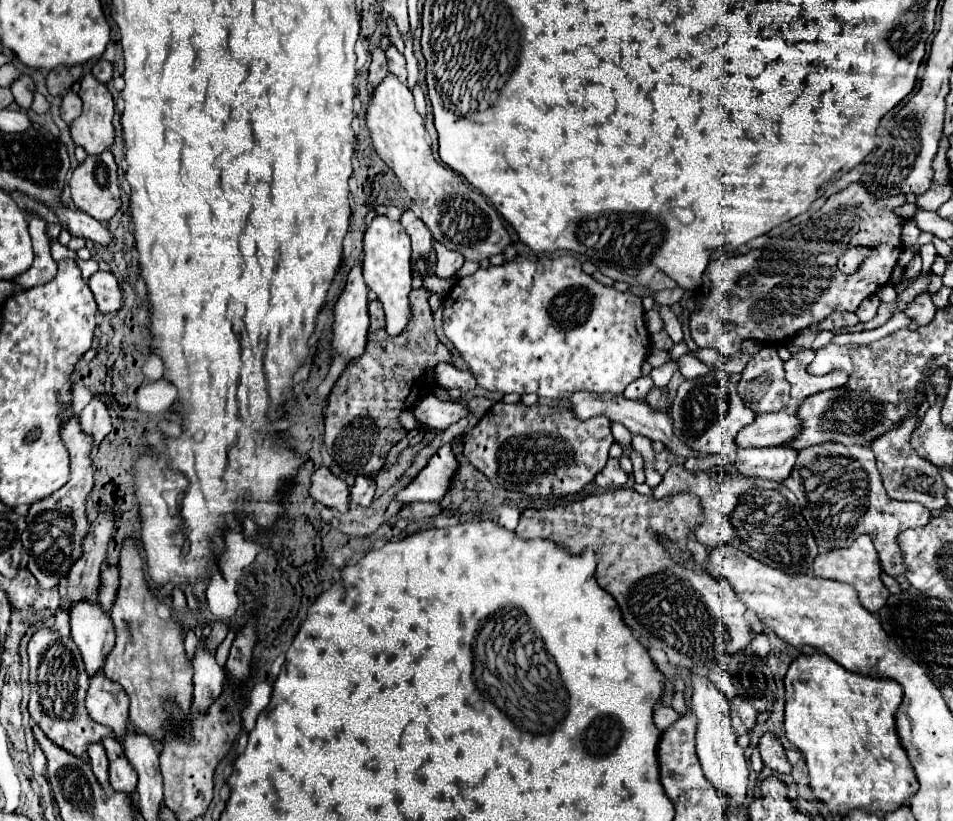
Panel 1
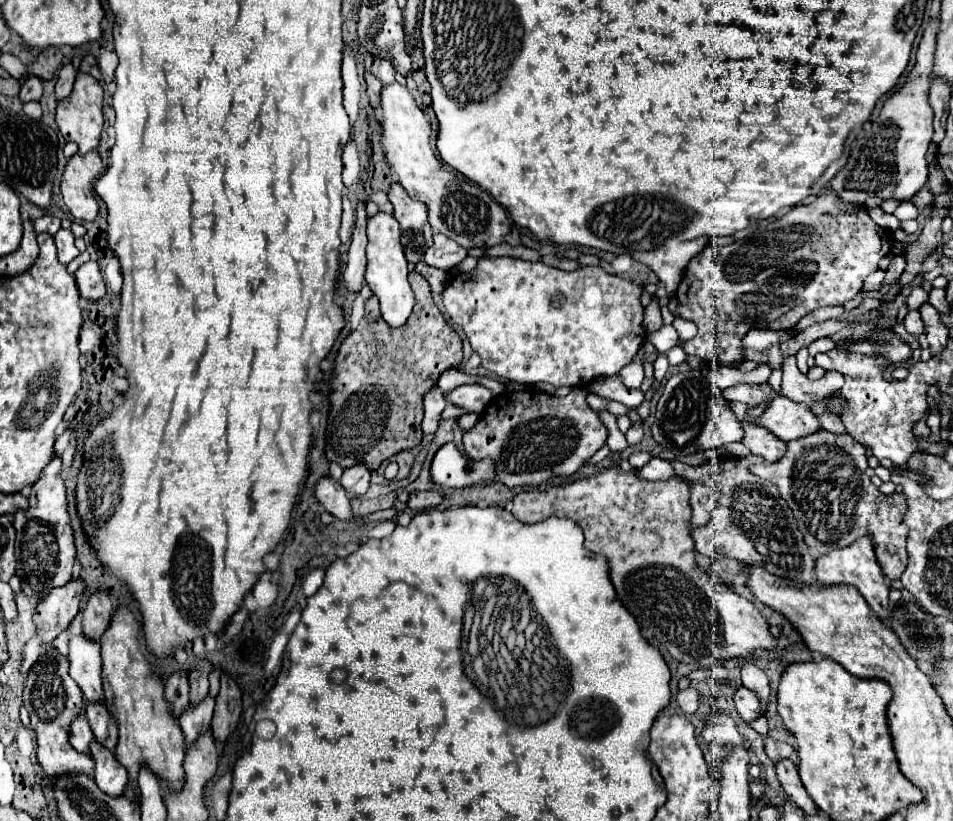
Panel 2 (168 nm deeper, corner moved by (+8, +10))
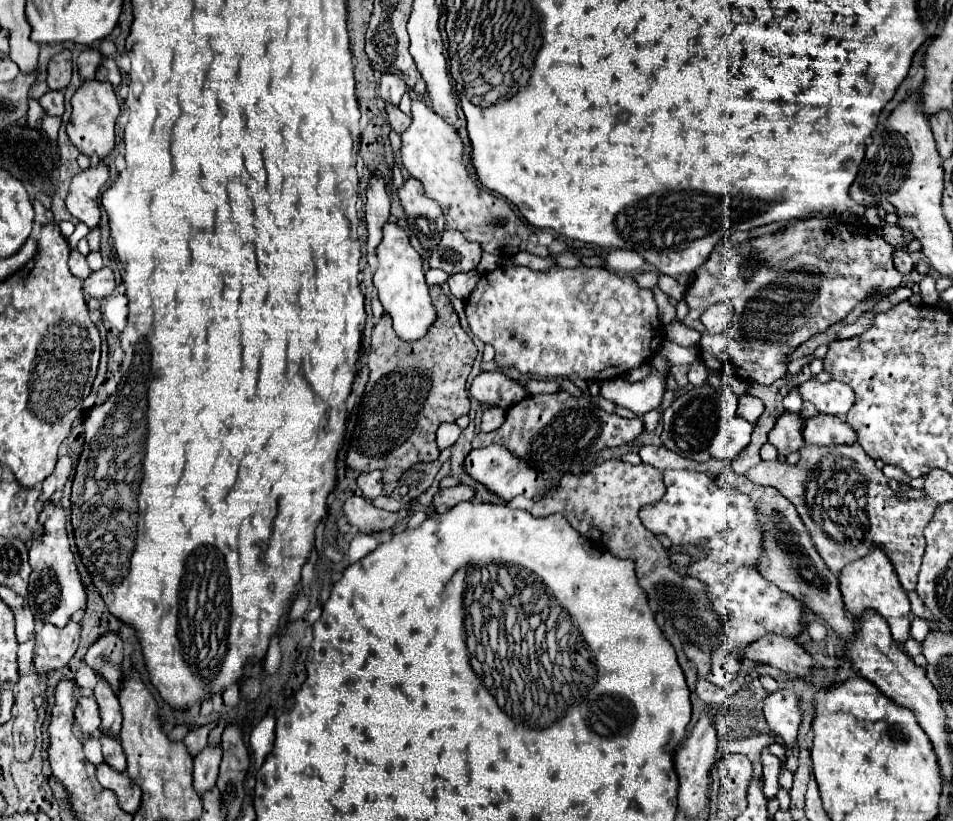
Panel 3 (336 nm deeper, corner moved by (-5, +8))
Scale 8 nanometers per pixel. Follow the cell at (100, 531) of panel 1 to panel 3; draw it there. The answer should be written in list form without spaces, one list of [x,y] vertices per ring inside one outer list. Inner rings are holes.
[[[69,621],[63,629],[55,625],[43,625],[35,637],[33,665],[39,675],[47,675],[65,667],[77,651],[81,627],[75,621]]]

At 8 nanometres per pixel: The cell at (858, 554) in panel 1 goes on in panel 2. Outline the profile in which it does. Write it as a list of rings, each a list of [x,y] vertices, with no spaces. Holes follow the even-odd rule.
[[[868,537],[856,539],[848,547],[840,547],[840,549],[834,549],[834,551],[818,557],[816,559],[816,581],[824,583],[824,585],[834,585],[834,583],[836,585],[838,583],[854,585],[878,617],[886,617],[890,613],[890,601],[888,601],[890,579],[886,579],[886,575],[882,573],[878,561],[876,561],[874,549],[872,549],[872,541]]]

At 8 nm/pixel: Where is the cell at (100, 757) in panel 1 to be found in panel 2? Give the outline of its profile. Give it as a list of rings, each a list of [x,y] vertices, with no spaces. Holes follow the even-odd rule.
[[[80,715],[70,727],[70,743],[78,753],[90,753],[90,743],[94,741],[94,733],[90,731],[86,715]]]

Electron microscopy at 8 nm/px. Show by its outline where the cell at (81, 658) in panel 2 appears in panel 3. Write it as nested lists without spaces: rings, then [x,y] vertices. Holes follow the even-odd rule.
[[[99,677],[99,683],[95,687],[95,699],[99,703],[99,715],[101,715],[101,727],[99,731],[109,737],[119,737],[121,729],[121,705],[115,693],[111,691],[109,683]]]

